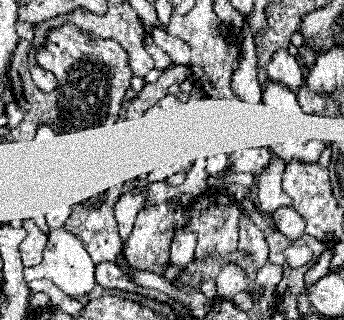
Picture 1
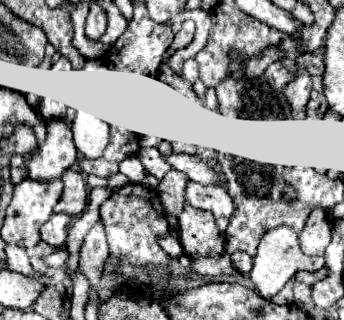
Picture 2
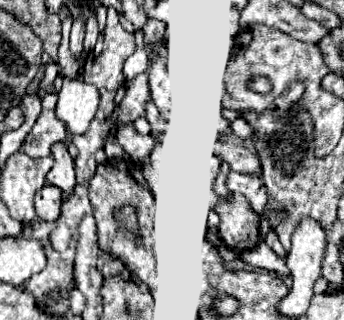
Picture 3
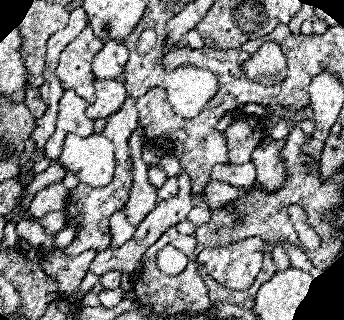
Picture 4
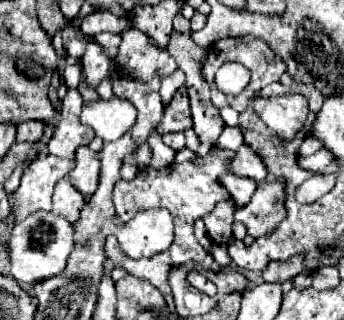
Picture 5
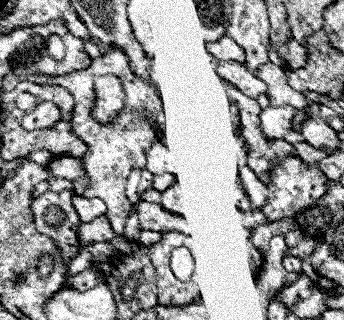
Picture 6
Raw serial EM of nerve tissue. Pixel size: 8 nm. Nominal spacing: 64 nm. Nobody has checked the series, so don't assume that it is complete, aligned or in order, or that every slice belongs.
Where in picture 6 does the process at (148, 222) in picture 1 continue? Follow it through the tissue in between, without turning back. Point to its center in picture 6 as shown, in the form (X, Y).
(66, 167)

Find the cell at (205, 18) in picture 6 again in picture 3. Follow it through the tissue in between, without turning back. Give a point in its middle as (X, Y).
(14, 261)

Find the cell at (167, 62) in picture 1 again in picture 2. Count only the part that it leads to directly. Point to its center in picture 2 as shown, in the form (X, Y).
(191, 70)

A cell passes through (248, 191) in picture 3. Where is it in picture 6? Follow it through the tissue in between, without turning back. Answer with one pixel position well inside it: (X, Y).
(86, 209)

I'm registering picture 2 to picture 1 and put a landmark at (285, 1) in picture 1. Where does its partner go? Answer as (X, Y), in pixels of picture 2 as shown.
(56, 18)

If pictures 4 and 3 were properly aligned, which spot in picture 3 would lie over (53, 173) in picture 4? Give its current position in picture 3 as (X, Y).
(67, 78)

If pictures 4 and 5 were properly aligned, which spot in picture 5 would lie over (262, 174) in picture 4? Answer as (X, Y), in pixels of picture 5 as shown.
(254, 202)

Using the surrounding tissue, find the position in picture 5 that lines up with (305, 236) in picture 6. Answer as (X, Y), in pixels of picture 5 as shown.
(174, 23)

